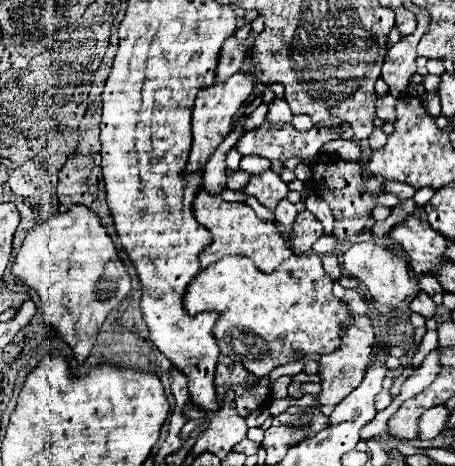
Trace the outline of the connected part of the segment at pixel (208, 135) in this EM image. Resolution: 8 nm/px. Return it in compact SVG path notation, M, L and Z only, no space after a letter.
M236 71L230 79L218 81L214 85L210 85L210 87L202 87L198 91L196 103L194 103L194 113L192 113L192 151L190 151L186 171L196 171L196 169L204 167L204 163L208 161L212 151L228 135L236 111L242 107L242 103L252 93L254 81L256 81L256 73L252 73L252 71Z

